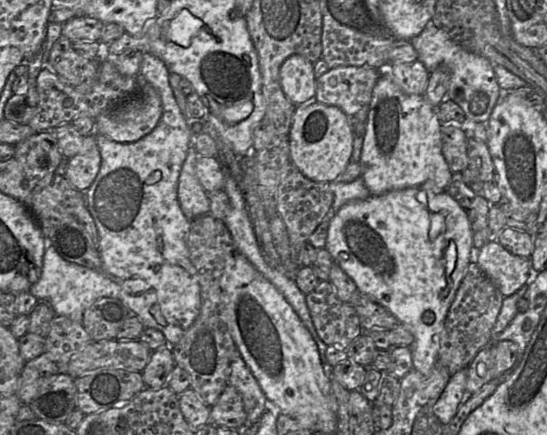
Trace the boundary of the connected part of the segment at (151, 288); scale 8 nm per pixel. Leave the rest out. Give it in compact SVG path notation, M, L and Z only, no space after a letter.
M143 53L140 77L158 92L162 103L162 116L156 127L140 140L118 143L97 134L96 145L101 162L98 174L86 190L87 209L97 228L98 252L102 259L100 271L89 269L63 259L50 241L46 240L42 273L29 292L36 299L50 302L56 315L83 324L84 311L103 297L119 299L141 320L145 328L162 332L173 349L199 315L201 287L199 275L191 263L187 248L187 236L191 221L183 214L178 201L179 175L187 157L191 127L182 115L169 83L169 70L156 56Z

